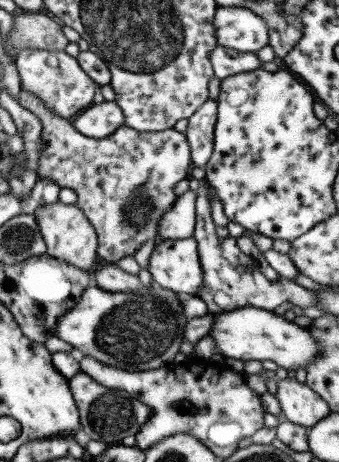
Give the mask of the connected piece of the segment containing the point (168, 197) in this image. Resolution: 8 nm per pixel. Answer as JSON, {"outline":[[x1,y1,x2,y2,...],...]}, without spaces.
{"outline":[[20,88,18,104,35,115,41,123,39,160,34,178,47,177,60,188,72,189,76,193,80,213,97,234,95,252,101,262,115,264,121,257,133,256,145,241,153,241,157,245,164,240,157,236,157,224,178,198,173,192,175,183,189,178,188,172,192,166,190,147,184,132,178,132,172,127,158,132,140,132,123,123,107,137,95,139,77,133,69,121,51,112,41,102,41,98,29,90]]}

